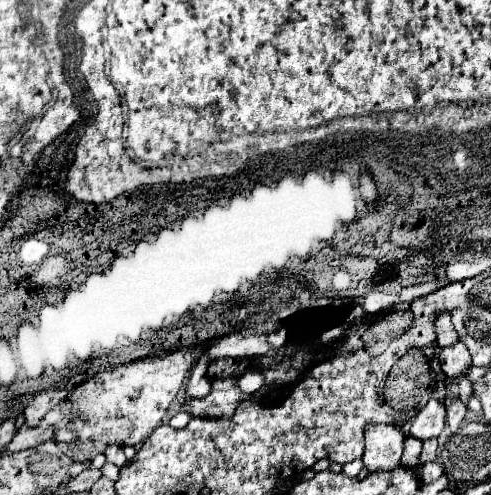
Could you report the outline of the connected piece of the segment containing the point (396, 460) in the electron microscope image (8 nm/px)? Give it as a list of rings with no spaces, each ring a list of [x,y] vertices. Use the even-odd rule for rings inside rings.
[[[370,424],[364,432],[364,438],[366,438],[366,450],[362,460],[370,472],[400,466],[404,434],[400,432],[398,426]]]

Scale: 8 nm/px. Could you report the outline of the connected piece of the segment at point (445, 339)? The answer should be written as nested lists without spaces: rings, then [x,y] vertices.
[[[442,312],[436,316],[436,322],[434,322],[434,332],[436,332],[436,342],[440,348],[444,346],[450,346],[454,344],[454,340],[458,340],[458,334],[450,322],[450,314],[448,312]]]

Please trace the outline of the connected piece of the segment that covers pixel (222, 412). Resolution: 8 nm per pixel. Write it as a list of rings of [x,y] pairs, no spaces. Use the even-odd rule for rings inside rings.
[[[236,378],[214,380],[210,394],[202,400],[194,400],[190,396],[184,398],[184,412],[196,418],[230,418],[234,416],[238,404],[246,398],[248,394],[238,388]]]

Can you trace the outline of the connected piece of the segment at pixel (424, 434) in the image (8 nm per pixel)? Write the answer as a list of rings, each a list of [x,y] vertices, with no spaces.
[[[430,398],[430,402],[414,416],[410,434],[418,440],[436,438],[446,424],[446,406],[444,402]]]

